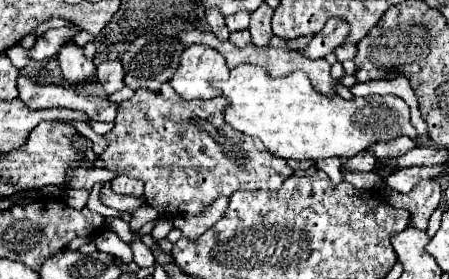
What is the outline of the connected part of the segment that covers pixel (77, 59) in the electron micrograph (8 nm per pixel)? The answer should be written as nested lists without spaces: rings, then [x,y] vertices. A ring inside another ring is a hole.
[[[68,43],[66,47],[60,49],[58,63],[62,69],[62,77],[68,81],[68,85],[72,85],[76,89],[84,87],[86,83],[92,83],[92,79],[96,75],[94,63],[84,57],[82,47],[76,47],[72,43]]]

